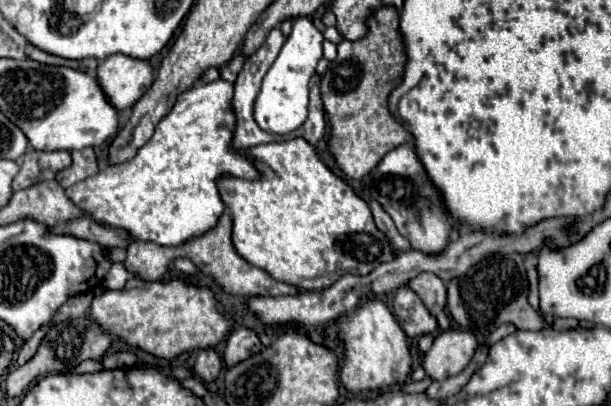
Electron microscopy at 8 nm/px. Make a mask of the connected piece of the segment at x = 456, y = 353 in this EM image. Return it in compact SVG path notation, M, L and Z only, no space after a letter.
M447 330L441 332L431 350L423 358L423 368L433 380L445 380L459 374L471 362L477 350L477 338L471 332Z

